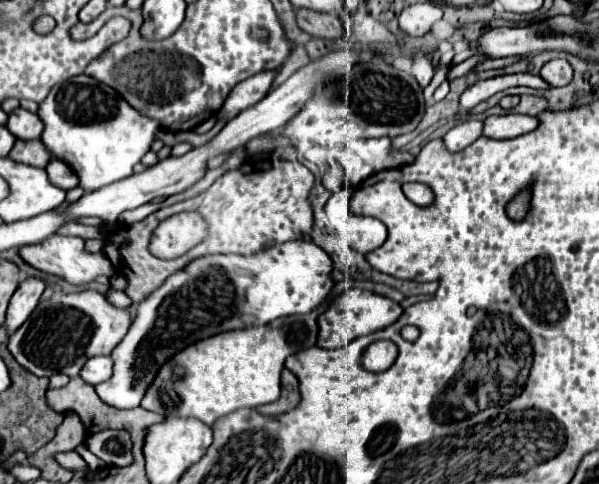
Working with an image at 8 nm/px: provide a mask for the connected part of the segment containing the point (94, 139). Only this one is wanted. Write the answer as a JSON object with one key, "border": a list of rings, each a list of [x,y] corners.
{"border":[[[77,75],[69,81],[55,85],[49,93],[49,97],[39,105],[37,115],[45,123],[45,131],[41,141],[49,149],[53,157],[67,163],[79,177],[79,185],[85,189],[85,193],[91,193],[95,189],[101,189],[109,183],[121,181],[129,175],[133,175],[133,167],[141,163],[143,155],[151,149],[153,141],[161,133],[161,123],[157,119],[151,119],[143,113],[139,113],[135,107],[131,107],[113,87],[89,77],[89,75]]]}

